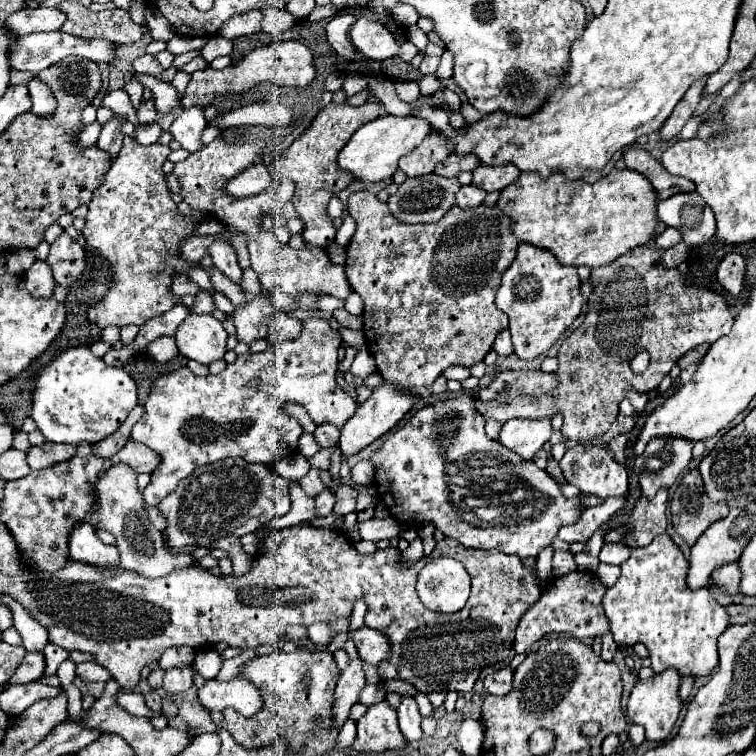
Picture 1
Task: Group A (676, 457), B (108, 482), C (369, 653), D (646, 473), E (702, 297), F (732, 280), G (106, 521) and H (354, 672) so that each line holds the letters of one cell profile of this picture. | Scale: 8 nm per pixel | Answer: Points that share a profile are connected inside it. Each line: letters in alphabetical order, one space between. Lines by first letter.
A D
B G
C
E
F
H

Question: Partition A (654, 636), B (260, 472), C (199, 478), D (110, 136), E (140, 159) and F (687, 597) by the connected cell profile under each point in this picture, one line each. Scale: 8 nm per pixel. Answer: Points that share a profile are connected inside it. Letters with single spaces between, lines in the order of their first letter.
A F
B C
D
E

